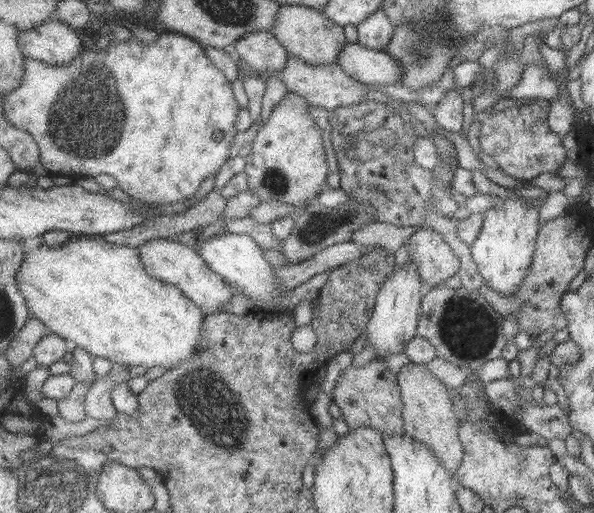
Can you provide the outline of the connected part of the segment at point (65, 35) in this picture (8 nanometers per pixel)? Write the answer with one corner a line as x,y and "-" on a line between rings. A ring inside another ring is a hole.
57,17
41,26
21,31
18,34
22,51
29,58
65,66
83,52
83,40
79,32

